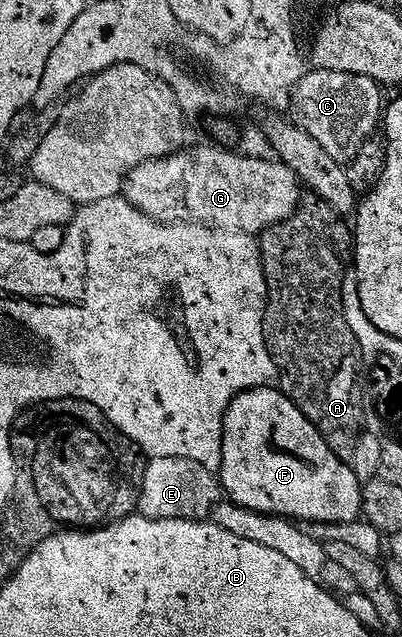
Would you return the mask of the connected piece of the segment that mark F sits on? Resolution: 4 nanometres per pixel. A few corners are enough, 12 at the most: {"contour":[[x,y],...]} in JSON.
{"contour":[[284,390],[236,395],[224,494],[301,525],[363,484]]}

